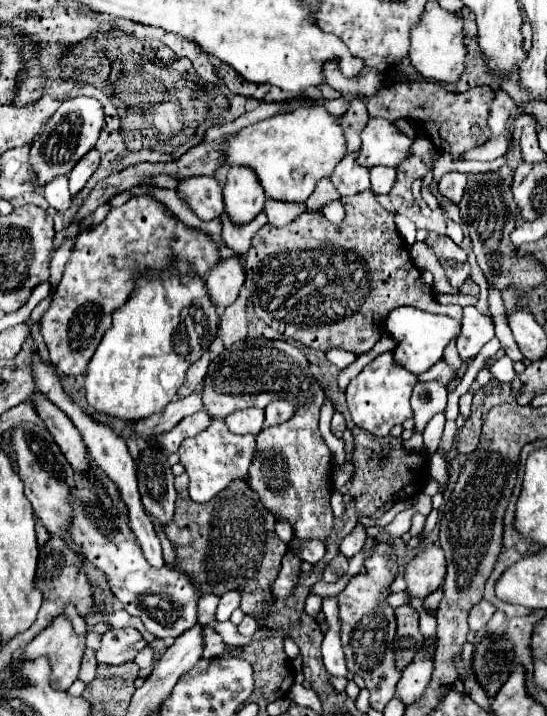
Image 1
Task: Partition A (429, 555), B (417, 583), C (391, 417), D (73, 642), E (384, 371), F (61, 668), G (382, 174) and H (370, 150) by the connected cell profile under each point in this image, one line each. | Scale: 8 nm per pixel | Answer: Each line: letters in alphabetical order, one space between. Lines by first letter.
A B
C E
D F
G
H

